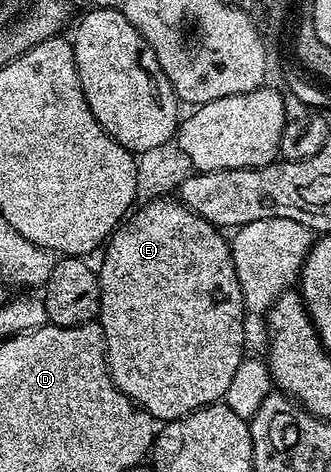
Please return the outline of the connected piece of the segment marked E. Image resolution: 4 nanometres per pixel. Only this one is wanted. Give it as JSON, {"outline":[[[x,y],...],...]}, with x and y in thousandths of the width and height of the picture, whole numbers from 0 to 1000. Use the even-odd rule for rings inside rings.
{"outline":[[[486,413],[471,424],[432,428],[426,443],[414,441],[326,504],[311,530],[314,555],[296,561],[296,686],[314,703],[326,788],[393,847],[483,896],[656,856],[683,820],[695,820],[719,769],[743,754],[743,657],[707,574],[698,517],[656,479],[574,447],[544,424],[505,426],[502,419]]]}

